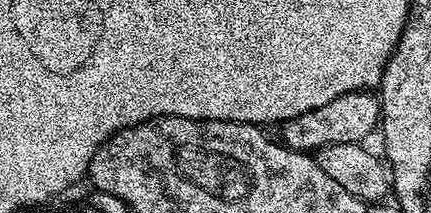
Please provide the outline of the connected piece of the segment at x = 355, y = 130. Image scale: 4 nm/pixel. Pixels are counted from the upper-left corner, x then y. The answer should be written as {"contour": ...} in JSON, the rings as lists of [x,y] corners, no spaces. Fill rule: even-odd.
{"contour":[[[354,90],[348,94],[337,96],[337,100],[329,100],[313,112],[305,112],[301,116],[291,118],[282,123],[281,141],[290,150],[316,152],[323,146],[333,144],[349,144],[350,142],[366,143],[371,133],[376,133],[380,125],[379,99],[371,90]]]}

